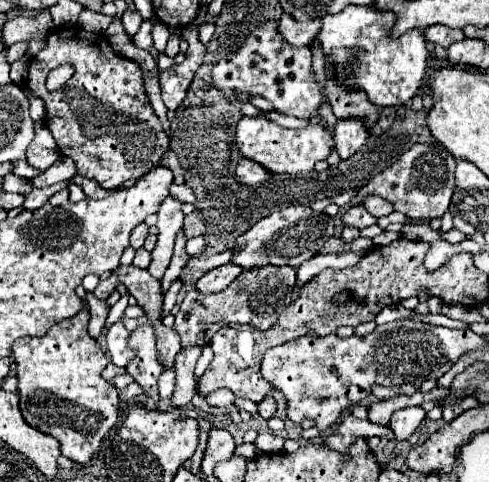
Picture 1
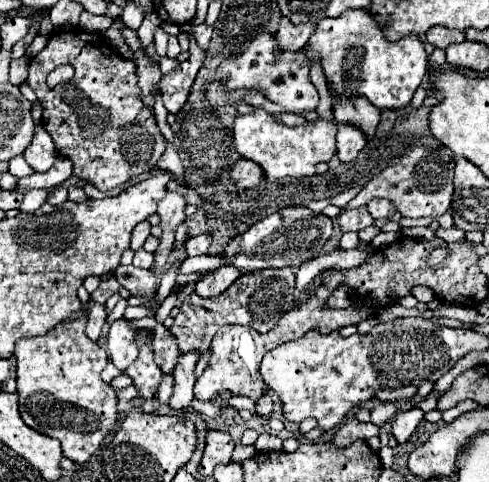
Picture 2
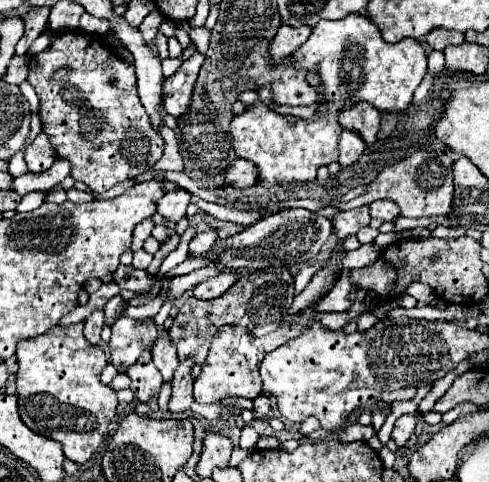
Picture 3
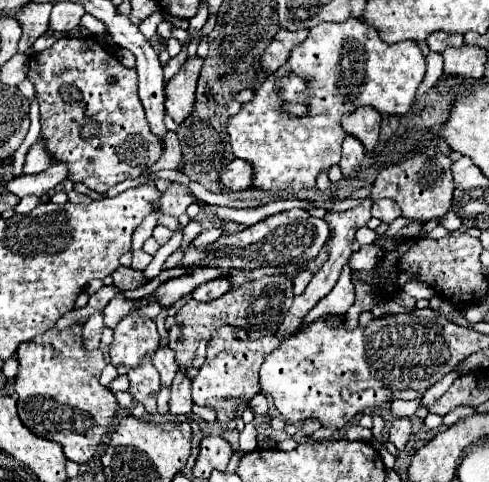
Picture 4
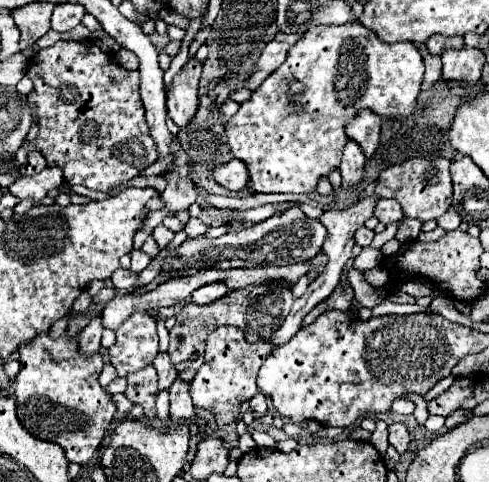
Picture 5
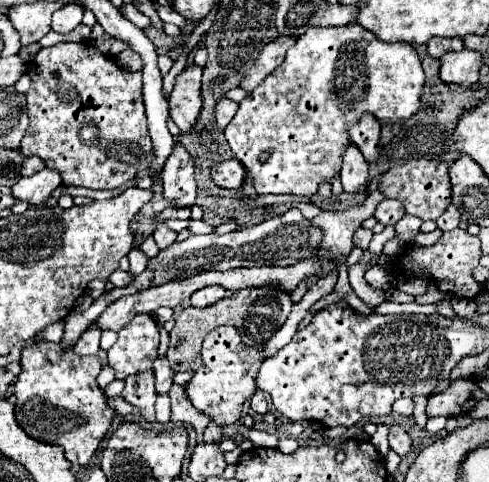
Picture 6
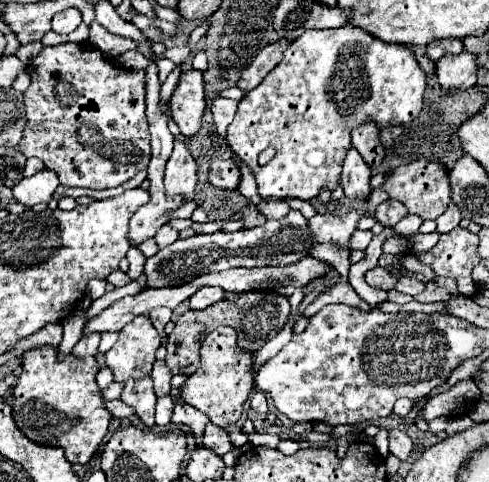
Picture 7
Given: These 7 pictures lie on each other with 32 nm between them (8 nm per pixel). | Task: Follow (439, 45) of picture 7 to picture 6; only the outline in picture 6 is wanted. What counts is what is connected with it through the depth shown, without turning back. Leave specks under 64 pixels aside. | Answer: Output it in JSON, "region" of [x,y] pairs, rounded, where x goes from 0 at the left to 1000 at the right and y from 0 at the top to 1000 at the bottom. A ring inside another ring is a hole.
{"region":[[[879,83],[875,87],[875,112],[883,120],[900,120],[912,108],[941,108],[949,100],[945,83]]]}

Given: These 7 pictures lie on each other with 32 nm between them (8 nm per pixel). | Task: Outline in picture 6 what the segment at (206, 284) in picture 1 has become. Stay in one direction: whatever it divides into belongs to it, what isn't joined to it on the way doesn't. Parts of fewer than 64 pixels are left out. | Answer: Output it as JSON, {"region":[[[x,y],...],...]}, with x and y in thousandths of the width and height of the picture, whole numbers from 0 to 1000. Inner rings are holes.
{"region":[[[417,593],[417,598],[409,598],[405,606],[393,610],[389,631],[401,635],[401,639],[417,639],[417,635],[442,631],[446,622],[454,622],[462,614],[466,614],[466,602],[458,602],[450,593]]]}

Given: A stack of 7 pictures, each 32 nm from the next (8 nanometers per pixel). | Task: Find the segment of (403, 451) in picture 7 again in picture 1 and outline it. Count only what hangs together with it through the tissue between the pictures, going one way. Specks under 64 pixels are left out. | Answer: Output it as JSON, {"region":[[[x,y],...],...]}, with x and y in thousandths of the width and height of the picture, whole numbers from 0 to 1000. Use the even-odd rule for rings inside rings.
{"region":[[[834,842],[806,855],[798,871],[798,888],[814,913],[830,913],[834,905],[847,900],[847,892],[859,884],[867,867],[871,867],[871,855],[859,842]]]}

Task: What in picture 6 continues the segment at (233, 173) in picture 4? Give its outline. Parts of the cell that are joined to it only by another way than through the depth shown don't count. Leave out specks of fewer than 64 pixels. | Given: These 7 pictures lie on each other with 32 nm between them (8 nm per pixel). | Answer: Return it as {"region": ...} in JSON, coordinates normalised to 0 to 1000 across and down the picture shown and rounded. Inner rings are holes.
{"region":[[[458,332],[458,336],[442,336],[429,349],[429,365],[434,378],[450,390],[466,390],[466,394],[491,394],[495,378],[499,378],[499,344],[487,332]]]}

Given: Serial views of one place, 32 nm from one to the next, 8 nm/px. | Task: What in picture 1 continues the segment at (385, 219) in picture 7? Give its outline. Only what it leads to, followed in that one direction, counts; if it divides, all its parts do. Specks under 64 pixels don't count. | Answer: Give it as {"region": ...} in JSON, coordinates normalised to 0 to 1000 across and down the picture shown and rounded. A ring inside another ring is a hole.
{"region":[[[769,407],[748,411],[744,427],[748,427],[748,436],[753,436],[761,448],[769,448],[769,452],[781,452],[781,448],[793,448],[793,444],[806,440],[806,427],[802,427],[793,415],[777,411],[777,407],[773,407],[773,411],[769,411]]]}

